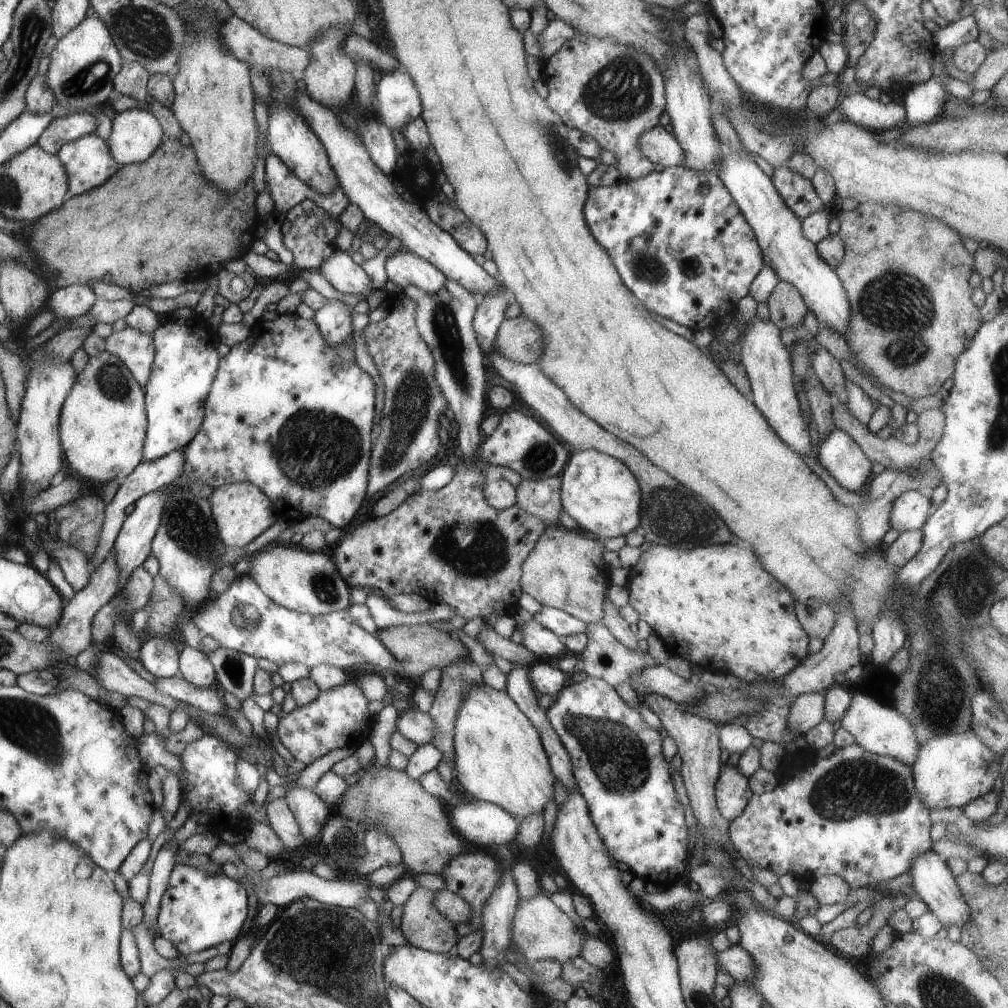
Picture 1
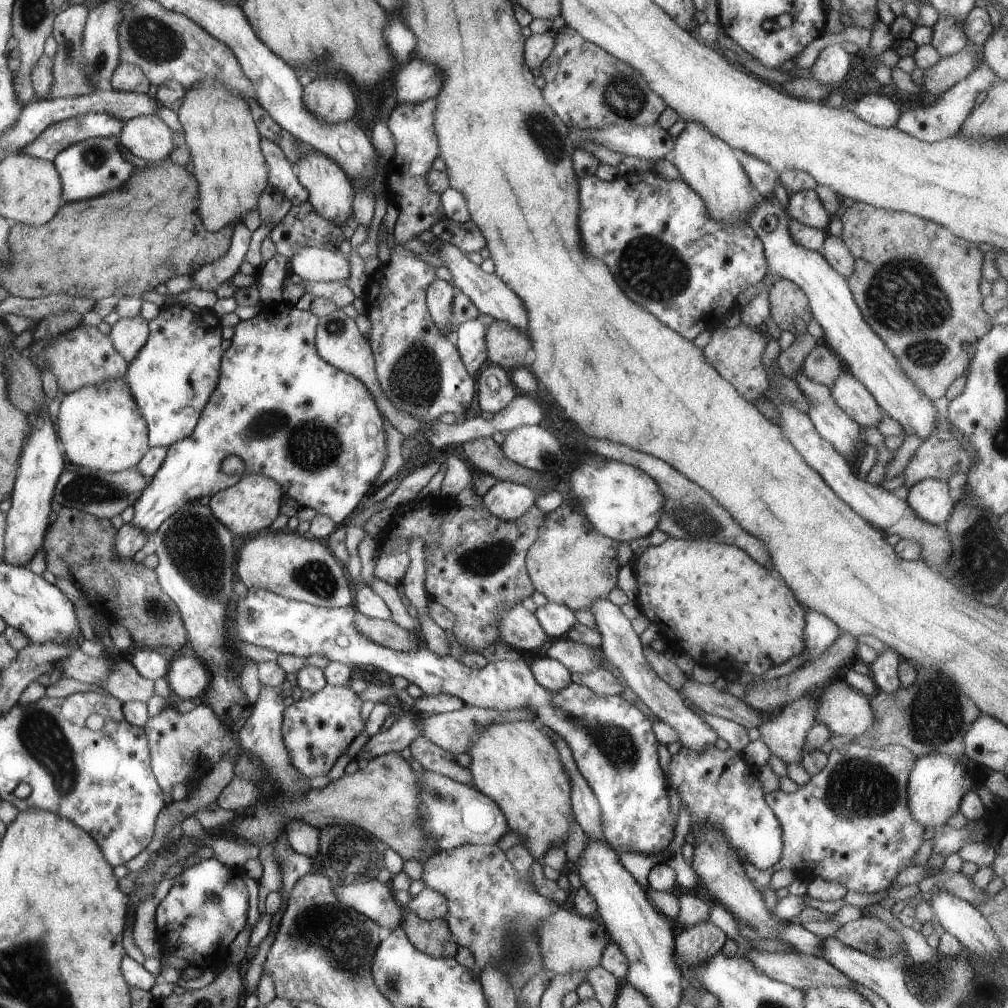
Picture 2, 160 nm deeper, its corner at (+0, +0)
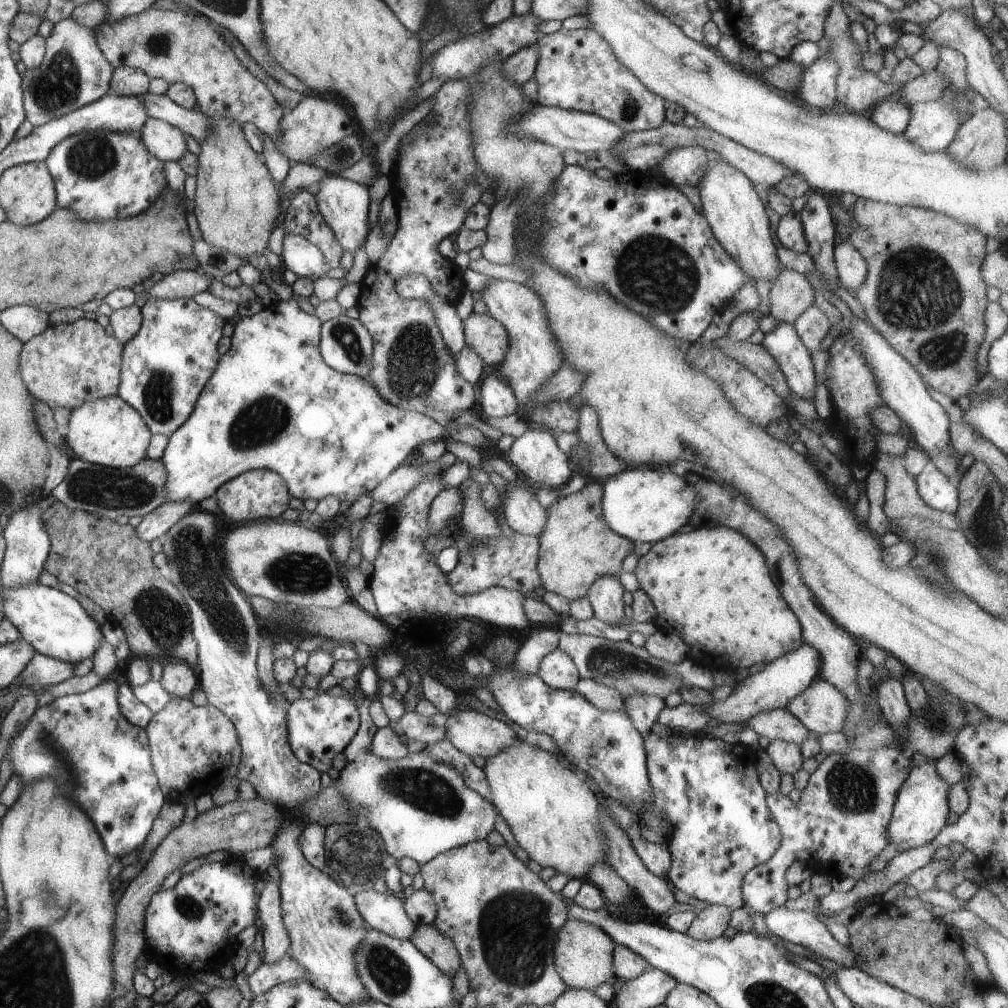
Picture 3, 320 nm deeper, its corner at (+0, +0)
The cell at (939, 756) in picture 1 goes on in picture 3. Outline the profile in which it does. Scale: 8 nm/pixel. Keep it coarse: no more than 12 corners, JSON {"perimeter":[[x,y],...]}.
{"perimeter":[[928,760],[898,791],[887,835],[900,853],[947,825],[949,784]]}

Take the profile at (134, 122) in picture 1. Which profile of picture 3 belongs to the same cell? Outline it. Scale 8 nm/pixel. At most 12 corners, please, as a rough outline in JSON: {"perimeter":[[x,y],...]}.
{"perimeter":[[150,117],[140,132],[162,162],[187,154],[186,132]]}

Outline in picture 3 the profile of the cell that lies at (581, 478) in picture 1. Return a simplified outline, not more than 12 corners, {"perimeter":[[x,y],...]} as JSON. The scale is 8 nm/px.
{"perimeter":[[674,469],[603,484],[612,531],[654,544],[694,520],[697,490]]}

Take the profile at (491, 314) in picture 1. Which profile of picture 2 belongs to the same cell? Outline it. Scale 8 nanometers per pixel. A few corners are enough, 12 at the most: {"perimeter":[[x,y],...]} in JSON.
{"perimeter":[[488,318],[460,323],[453,335],[465,369],[482,370]]}

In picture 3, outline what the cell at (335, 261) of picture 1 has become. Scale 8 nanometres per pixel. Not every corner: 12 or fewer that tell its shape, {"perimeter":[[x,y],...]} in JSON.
{"perimeter":[[286,233],[282,262],[298,277],[326,276],[330,266],[302,235]]}

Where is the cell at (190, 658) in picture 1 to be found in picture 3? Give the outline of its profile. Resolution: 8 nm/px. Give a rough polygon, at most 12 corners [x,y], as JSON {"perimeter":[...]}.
{"perimeter":[[186,663],[163,664],[160,683],[171,697],[190,697],[198,686]]}

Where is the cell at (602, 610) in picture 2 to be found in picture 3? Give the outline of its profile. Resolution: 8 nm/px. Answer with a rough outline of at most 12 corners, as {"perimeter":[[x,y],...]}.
{"perimeter":[[619,574],[595,580],[587,592],[595,617],[621,625]]}

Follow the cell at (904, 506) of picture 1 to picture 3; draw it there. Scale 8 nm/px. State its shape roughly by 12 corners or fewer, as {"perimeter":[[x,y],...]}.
{"perimeter":[[929,466],[915,477],[922,500],[956,513],[956,482]]}

